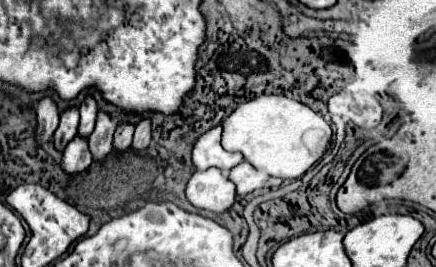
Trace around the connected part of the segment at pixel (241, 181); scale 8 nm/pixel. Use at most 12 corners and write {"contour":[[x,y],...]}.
{"contour":[[247,161],[233,167],[229,179],[237,195],[279,187],[277,177],[253,169]]}

